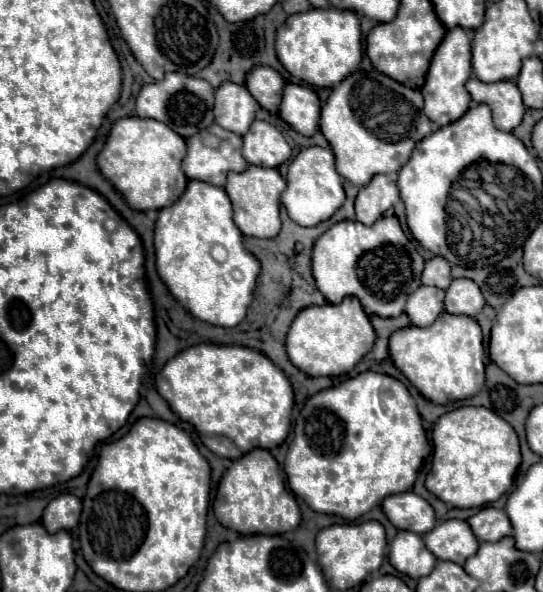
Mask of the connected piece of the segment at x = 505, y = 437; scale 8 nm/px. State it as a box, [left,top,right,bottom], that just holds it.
[426,407,520,507]

